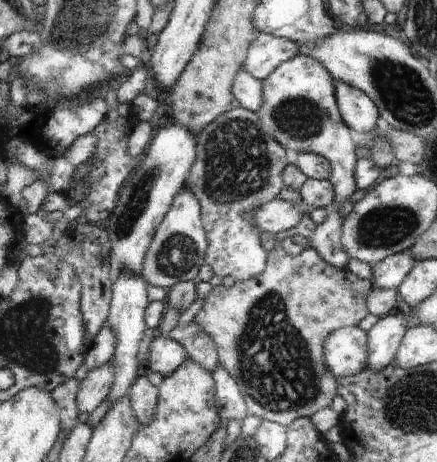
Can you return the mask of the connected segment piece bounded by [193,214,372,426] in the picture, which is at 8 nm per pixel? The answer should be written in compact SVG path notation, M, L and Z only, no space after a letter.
M307 214L293 228L274 234L273 248L266 252L265 268L253 278L235 281L231 287L212 286L193 318L215 344L218 362L235 380L248 414L283 426L297 418L309 418L331 404L336 382L323 362L323 340L338 328L357 327L368 314L365 298L372 281L353 275L347 268L329 265L310 246L292 249L288 245L294 234L310 237L314 229L315 224Z

